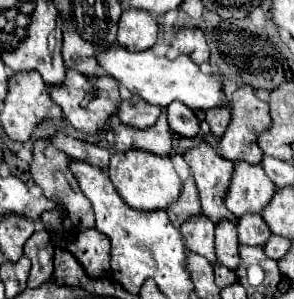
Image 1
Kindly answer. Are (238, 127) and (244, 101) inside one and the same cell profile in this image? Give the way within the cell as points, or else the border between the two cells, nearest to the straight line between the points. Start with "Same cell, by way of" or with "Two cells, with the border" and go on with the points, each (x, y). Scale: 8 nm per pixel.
Same cell, by way of (238, 114)

